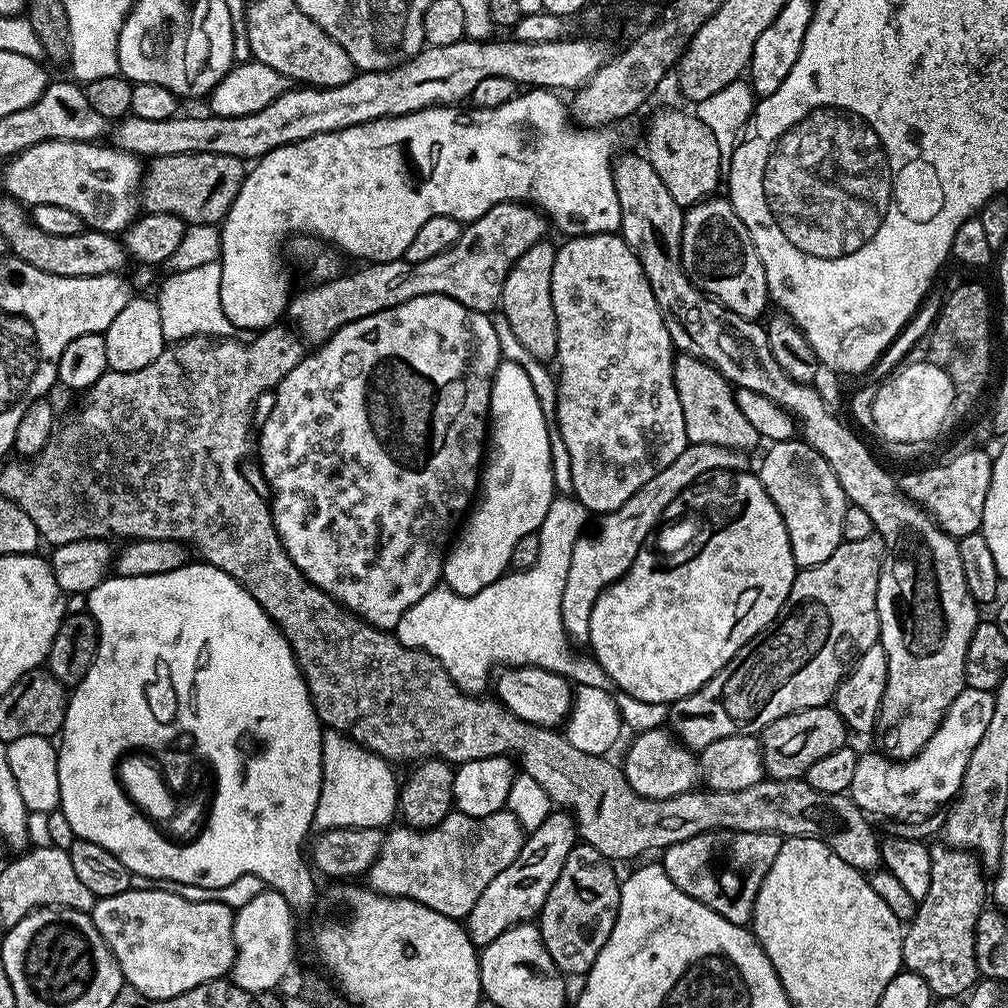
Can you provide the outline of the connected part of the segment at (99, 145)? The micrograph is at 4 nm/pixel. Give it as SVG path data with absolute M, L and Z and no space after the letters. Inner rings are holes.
M86 140L38 142L38 146L22 150L5 164L8 165L4 168L3 191L25 206L62 206L66 210L74 210L74 214L78 214L78 218L82 218L84 225L91 231L113 234L123 233L138 215L138 193L145 165L141 157L132 156L131 153L113 148L107 143Z

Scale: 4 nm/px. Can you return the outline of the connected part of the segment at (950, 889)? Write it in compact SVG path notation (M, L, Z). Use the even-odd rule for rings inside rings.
M943 846L944 848L931 849L932 865L930 866L930 890L926 890L926 898L919 901L916 916L907 925L904 934L904 945L902 946L902 954L904 955L903 967L909 972L918 974L926 982L926 986L930 986L933 997L936 998L960 998L965 994L968 994L976 987L978 981L978 971L975 962L975 926L978 922L979 914L986 908L986 902L984 902L984 896L986 900L986 880L984 884L984 876L982 871L982 865L975 855L971 852L964 851L963 848L954 848L951 846Z

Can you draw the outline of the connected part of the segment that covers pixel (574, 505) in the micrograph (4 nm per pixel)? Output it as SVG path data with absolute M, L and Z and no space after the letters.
M557 494L552 497L550 510L546 510L546 518L542 522L538 533L538 562L534 566L523 570L512 570L500 576L490 586L478 590L473 596L463 596L453 592L447 586L437 586L430 590L402 618L397 622L394 634L402 646L420 648L428 652L442 667L446 674L464 692L473 694L483 693L484 687L489 687L488 671L495 664L499 666L511 666L513 668L541 668L556 672L564 676L573 685L598 686L602 690L612 692L614 685L612 680L602 670L602 666L591 655L575 656L568 649L570 637L564 630L562 622L562 590L566 590L566 574L570 574L570 554L574 554L574 546L578 538L585 531L589 523L590 513L587 508L578 502L576 497Z

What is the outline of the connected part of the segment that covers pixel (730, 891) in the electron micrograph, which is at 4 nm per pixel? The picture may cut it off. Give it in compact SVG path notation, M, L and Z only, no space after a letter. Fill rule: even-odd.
M714 830L694 834L686 842L663 849L662 870L690 898L710 906L714 914L722 914L735 924L747 925L752 919L758 890L778 858L778 850L785 837L776 832L743 832L742 830Z

